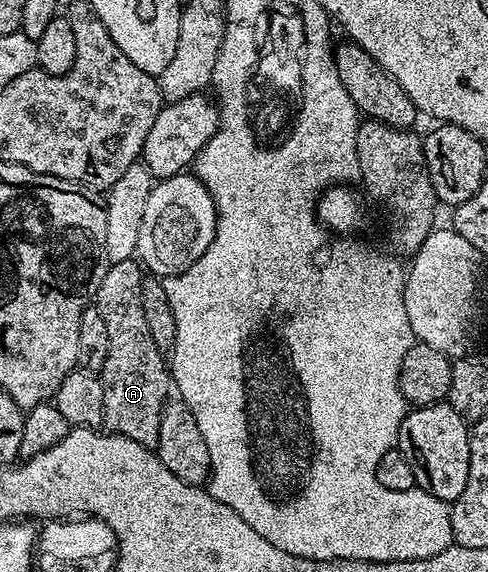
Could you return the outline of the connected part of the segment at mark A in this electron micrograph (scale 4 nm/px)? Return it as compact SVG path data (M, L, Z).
M135 258L110 263L97 288L93 304L101 312L105 328L109 331L109 356L105 356L101 371L105 388L103 426L110 433L155 448L159 444L161 412L169 401L167 393L172 393L173 383L164 351L157 348L141 308L144 277L144 267Z

